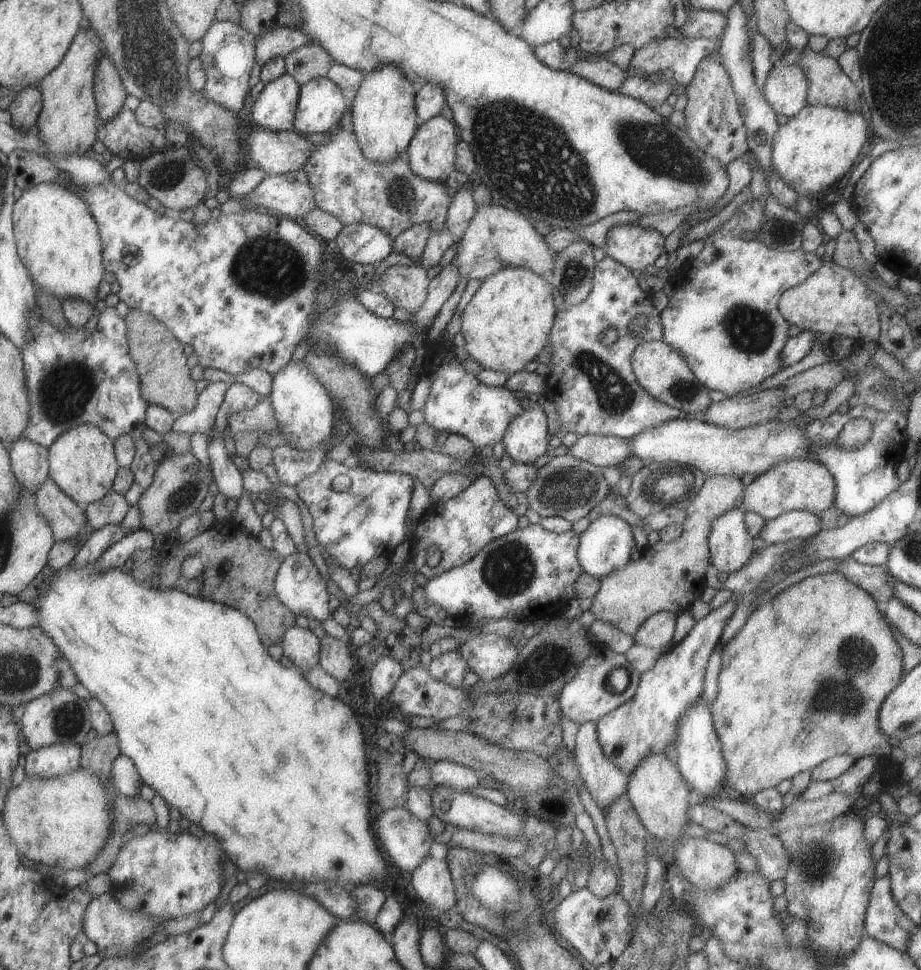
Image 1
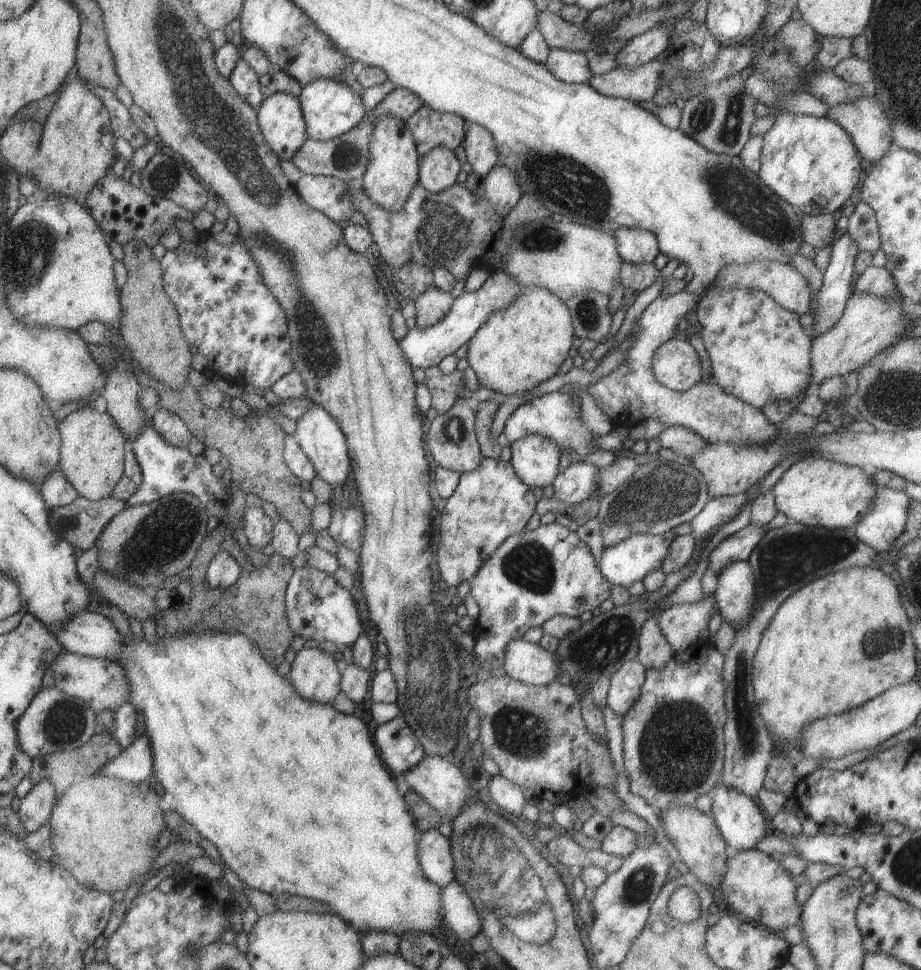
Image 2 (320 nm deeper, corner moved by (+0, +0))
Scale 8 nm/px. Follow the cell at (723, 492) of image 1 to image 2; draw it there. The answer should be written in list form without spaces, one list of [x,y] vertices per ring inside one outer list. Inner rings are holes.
[[[648,617],[639,633],[636,659],[646,669],[662,669],[673,655],[669,643],[659,630],[658,619]]]

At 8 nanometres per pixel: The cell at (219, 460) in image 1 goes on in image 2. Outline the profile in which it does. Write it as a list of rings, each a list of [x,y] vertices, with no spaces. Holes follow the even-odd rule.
[[[261,507],[243,509],[242,528],[247,542],[253,550],[263,550],[269,544],[272,535],[273,520],[267,517]]]

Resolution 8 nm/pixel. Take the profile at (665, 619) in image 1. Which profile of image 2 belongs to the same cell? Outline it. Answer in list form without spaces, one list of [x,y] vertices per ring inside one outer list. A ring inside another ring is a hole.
[[[703,594],[691,604],[672,604],[660,612],[657,618],[659,630],[671,650],[679,654],[699,641],[700,632],[707,629],[707,622],[717,609],[713,594]]]

